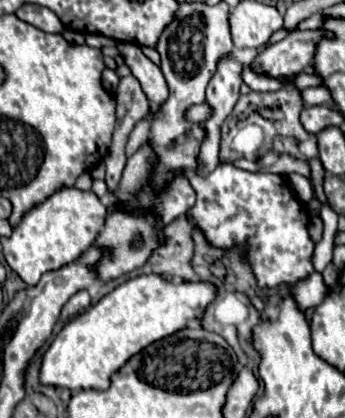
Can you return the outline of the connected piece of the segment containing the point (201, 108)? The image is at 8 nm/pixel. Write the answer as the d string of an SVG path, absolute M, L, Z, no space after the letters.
M206 103L202 105L192 105L186 109L184 113L184 119L190 121L190 123L200 123L200 121L206 121L208 119L208 113L210 113L210 107Z

